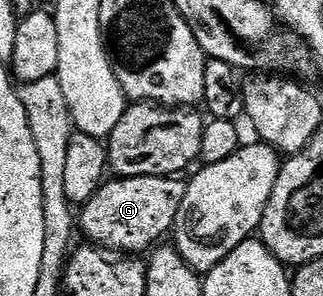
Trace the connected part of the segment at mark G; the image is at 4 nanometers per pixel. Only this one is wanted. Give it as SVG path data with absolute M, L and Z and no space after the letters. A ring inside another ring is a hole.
M179 176L112 177L104 181L89 201L82 203L80 210L83 211L77 214L78 229L87 237L84 239L88 243L104 251L122 252L127 256L142 255L142 250L150 251L160 241L158 238L162 234L172 233L186 191L187 182Z

